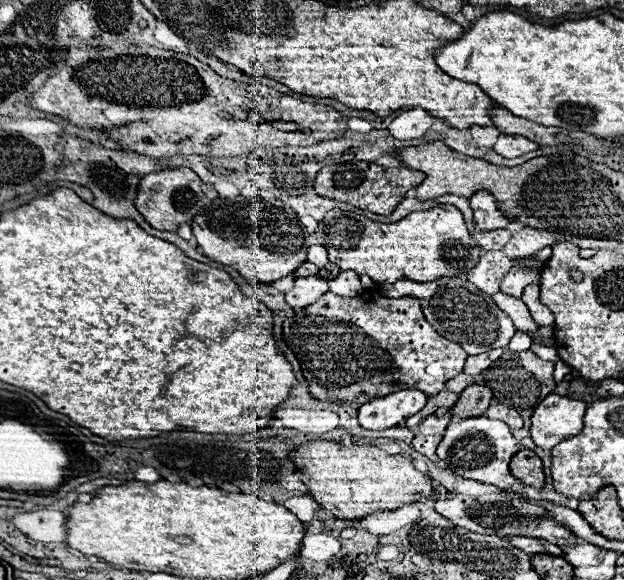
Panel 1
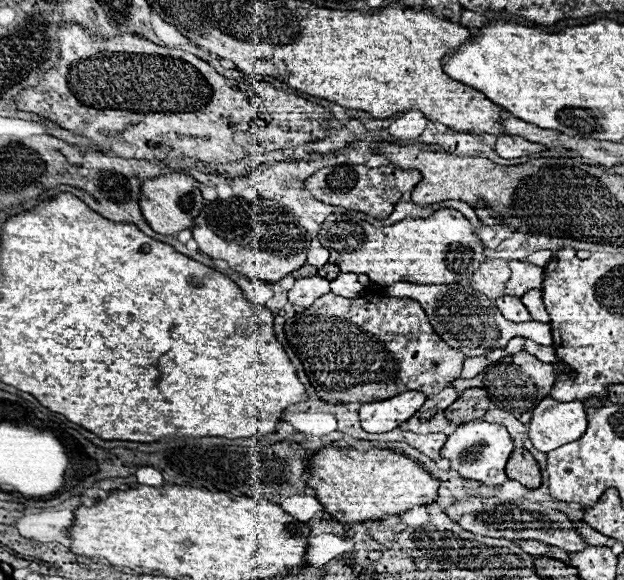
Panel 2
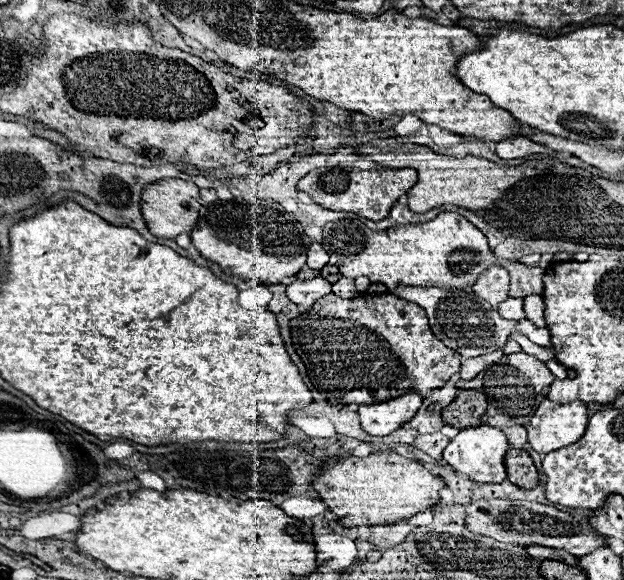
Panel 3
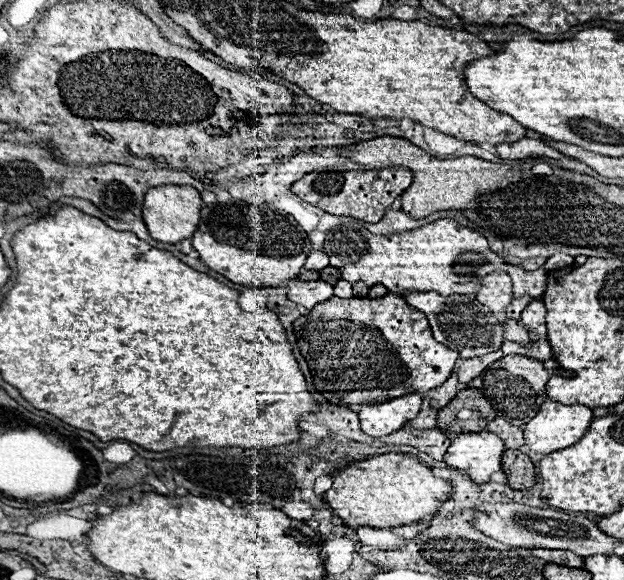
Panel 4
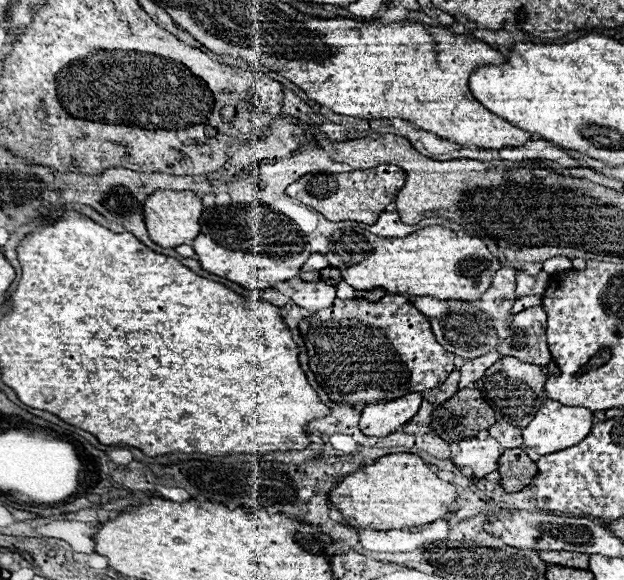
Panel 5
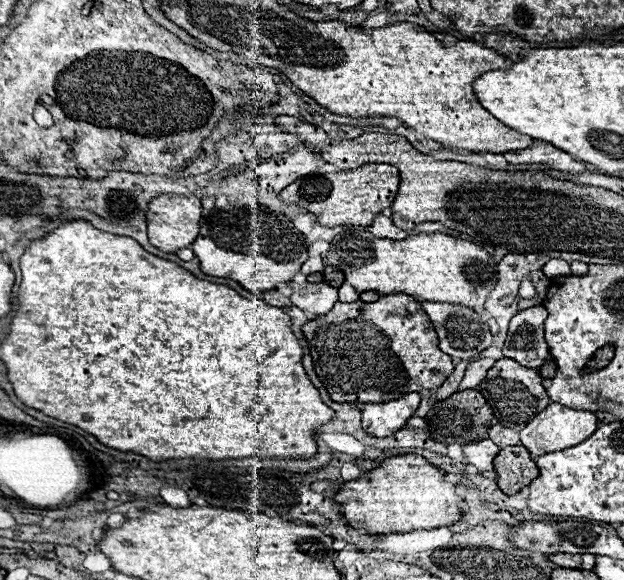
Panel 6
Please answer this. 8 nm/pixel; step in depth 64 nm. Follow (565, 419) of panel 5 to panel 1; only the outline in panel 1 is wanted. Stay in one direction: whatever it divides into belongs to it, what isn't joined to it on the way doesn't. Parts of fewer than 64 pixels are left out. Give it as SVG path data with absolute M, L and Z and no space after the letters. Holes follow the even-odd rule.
M552 392L534 410L530 436L538 448L552 450L556 444L582 432L584 412L586 402L562 398Z

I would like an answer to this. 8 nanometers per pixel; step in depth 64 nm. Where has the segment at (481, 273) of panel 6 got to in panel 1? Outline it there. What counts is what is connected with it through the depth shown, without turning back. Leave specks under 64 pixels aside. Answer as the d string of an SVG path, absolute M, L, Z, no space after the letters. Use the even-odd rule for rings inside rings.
M450 204L426 212L412 212L394 224L378 224L350 210L334 208L320 220L316 238L328 248L332 264L338 264L342 270L354 270L360 276L366 274L378 284L394 284L394 280L434 282L462 276L476 266L480 252L460 210ZM514 262L501 282L500 290L514 298L521 298L524 288L540 282L540 270L528 268L526 264Z

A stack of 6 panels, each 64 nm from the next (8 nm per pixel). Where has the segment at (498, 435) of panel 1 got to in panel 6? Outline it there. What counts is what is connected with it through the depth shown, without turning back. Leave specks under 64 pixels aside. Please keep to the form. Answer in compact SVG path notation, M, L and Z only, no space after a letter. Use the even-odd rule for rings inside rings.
M478 440L474 444L464 446L464 454L466 454L466 464L472 464L478 468L478 472L486 472L492 470L492 460L494 456L500 452L500 448L492 442L492 440Z

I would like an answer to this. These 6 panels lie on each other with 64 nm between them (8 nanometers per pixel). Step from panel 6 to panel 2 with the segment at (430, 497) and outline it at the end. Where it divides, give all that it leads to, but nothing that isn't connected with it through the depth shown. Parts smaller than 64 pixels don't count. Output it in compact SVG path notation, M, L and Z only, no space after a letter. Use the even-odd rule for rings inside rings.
M326 446L310 460L308 486L316 490L316 498L342 524L362 524L382 520L386 514L396 516L414 506L436 502L440 480L432 478L414 460L390 450L356 452L352 448Z

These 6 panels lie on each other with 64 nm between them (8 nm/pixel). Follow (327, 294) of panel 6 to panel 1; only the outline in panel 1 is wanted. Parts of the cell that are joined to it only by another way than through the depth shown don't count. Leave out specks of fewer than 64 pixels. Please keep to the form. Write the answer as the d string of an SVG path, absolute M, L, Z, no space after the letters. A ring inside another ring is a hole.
M306 276L294 280L294 290L286 292L286 302L292 308L306 308L328 292L328 280L320 276Z

